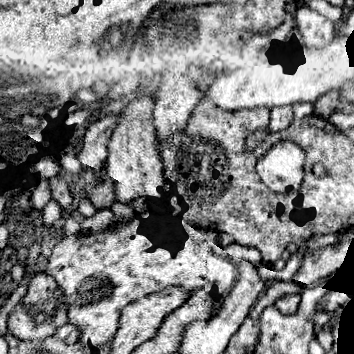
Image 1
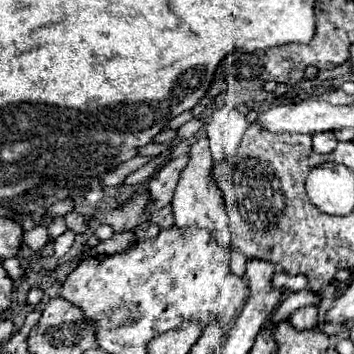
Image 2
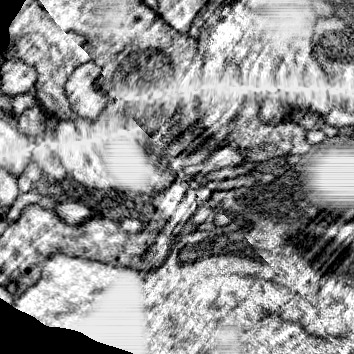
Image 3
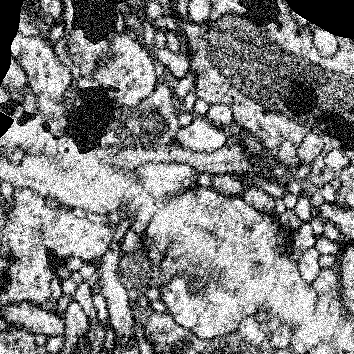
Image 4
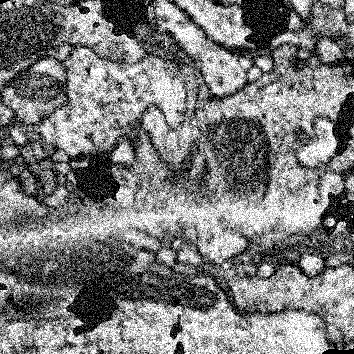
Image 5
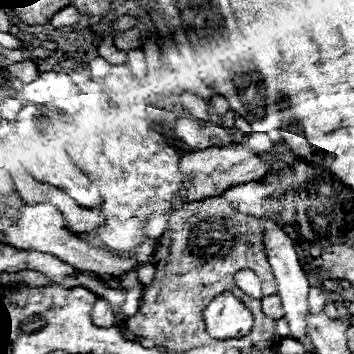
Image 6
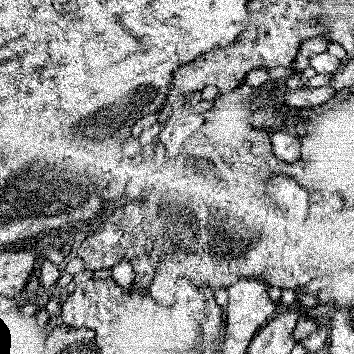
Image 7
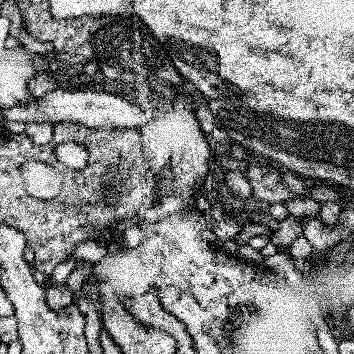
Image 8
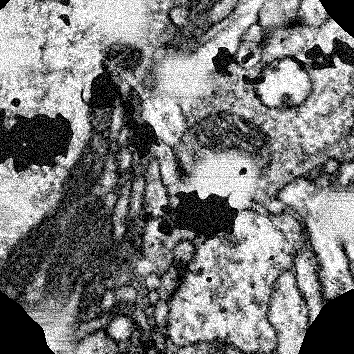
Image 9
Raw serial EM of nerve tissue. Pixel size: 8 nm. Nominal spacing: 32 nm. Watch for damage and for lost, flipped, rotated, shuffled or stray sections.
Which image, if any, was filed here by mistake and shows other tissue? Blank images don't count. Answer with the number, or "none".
4

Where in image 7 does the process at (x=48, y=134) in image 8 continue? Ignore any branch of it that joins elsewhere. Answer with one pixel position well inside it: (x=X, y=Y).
(x=287, y=147)

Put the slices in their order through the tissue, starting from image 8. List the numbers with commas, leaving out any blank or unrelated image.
8, 6, 1, 2, 9, 3, 5, 7

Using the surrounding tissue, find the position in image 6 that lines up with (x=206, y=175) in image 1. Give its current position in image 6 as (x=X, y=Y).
(x=210, y=238)

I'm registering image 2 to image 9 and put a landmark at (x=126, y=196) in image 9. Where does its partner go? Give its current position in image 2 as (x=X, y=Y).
(x=149, y=160)

